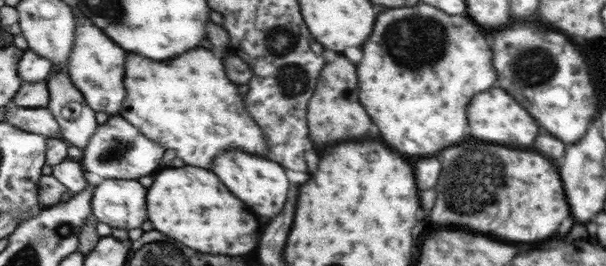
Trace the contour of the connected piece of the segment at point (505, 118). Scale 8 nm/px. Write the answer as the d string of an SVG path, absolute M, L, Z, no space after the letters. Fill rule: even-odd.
M491 89L483 95L475 97L475 103L471 103L471 135L487 141L487 143L499 143L505 147L529 147L537 135L535 121L527 115L527 111L517 105L505 91ZM491 139L507 139L507 141L491 141Z

